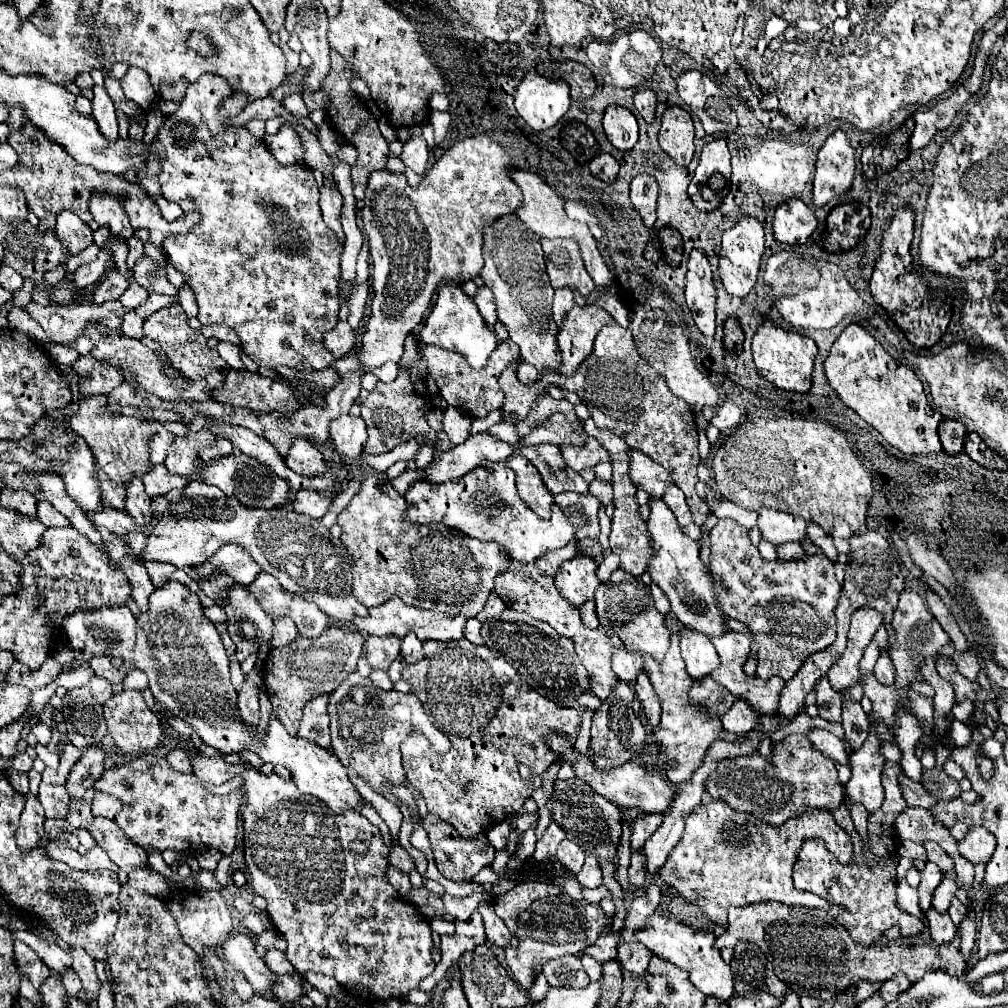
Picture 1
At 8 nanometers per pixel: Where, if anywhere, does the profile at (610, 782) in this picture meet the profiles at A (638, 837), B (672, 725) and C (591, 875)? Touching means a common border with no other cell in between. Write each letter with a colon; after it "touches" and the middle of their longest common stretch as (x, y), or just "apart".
A: touches (654, 812)
B: touches (670, 779)
C: apart

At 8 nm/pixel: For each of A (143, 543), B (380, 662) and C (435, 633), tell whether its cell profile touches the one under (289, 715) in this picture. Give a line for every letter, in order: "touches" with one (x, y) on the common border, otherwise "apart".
A: touches (338, 623)
B: touches (363, 644)
C: touches (360, 632)

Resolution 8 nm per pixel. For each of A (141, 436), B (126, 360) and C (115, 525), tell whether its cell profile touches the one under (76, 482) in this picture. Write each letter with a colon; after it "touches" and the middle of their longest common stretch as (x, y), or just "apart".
A: touches (90, 450)
B: apart
C: touches (95, 511)

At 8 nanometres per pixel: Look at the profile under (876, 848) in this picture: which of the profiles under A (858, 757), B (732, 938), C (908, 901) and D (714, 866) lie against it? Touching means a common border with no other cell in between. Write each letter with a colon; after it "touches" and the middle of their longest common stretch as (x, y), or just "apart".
A: touches (883, 788)
B: touches (853, 939)
C: touches (901, 906)
D: touches (833, 855)

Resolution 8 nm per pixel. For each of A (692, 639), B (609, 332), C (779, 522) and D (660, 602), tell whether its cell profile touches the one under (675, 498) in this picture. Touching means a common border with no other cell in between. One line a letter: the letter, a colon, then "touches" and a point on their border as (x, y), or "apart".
A: apart
B: touches (687, 504)
C: apart
D: apart

